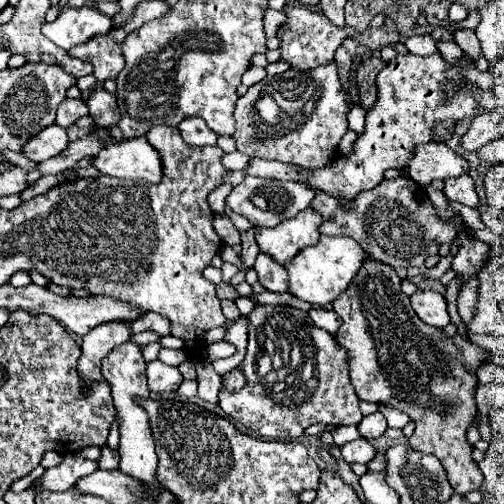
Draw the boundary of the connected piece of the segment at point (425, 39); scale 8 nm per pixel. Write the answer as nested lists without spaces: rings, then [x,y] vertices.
[[[419,34],[419,36],[411,36],[405,40],[405,46],[411,54],[417,56],[431,56],[433,52],[437,52],[435,40],[429,34]]]

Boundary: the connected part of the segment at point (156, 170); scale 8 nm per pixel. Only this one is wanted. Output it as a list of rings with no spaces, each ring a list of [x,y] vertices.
[[[129,138],[119,144],[109,144],[97,154],[95,166],[107,176],[145,180],[151,184],[157,184],[163,176],[161,156],[147,138]]]

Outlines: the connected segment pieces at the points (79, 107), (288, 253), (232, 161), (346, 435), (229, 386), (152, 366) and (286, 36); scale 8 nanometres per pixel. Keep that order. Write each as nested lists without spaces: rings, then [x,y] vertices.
[[[65,98],[65,100],[59,104],[55,124],[61,126],[61,128],[67,128],[67,126],[71,126],[77,118],[87,116],[87,114],[89,114],[89,108],[87,108],[87,102],[85,102],[83,98]]]
[[[309,206],[275,228],[259,228],[255,234],[259,250],[273,256],[279,264],[287,264],[301,248],[319,242],[321,222],[323,216]]]
[[[231,152],[231,154],[225,154],[225,156],[221,158],[221,162],[223,162],[223,166],[229,168],[229,170],[245,170],[245,166],[247,166],[247,162],[249,162],[249,156],[245,156],[245,154],[241,154],[241,152]]]
[[[337,426],[337,428],[333,428],[331,432],[333,432],[333,440],[335,440],[337,446],[347,444],[347,442],[361,437],[357,426]]]
[[[233,368],[231,372],[221,374],[221,384],[229,392],[239,392],[247,382],[245,382],[245,374],[241,372],[241,368]]]
[[[153,360],[147,364],[147,384],[151,392],[157,392],[157,394],[175,392],[181,382],[183,382],[183,376],[177,370],[177,366],[165,366],[159,360]]]
[[[285,6],[285,14],[287,14],[289,22],[279,32],[279,38],[283,40],[281,42],[281,58],[285,62],[289,62],[289,66],[295,70],[311,70],[321,64],[331,64],[335,50],[341,46],[341,42],[345,38],[357,34],[355,29],[350,26],[337,28],[325,16],[319,16],[305,6]]]

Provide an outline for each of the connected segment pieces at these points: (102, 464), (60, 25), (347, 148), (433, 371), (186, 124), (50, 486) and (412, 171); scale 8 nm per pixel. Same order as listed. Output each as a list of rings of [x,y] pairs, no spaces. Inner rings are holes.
[[[108,446],[101,448],[101,456],[98,459],[100,469],[113,470],[119,467],[120,456],[118,450],[111,450]]]
[[[65,6],[55,22],[45,24],[43,32],[51,42],[69,50],[77,44],[83,44],[91,36],[109,32],[111,26],[113,26],[111,18],[99,12],[97,8],[91,8],[91,6],[67,8]]]
[[[347,130],[347,134],[341,138],[339,142],[339,152],[341,156],[351,156],[353,154],[353,142],[357,140],[357,132],[353,130]]]
[[[371,258],[365,260],[365,264],[355,274],[349,288],[333,302],[333,310],[343,320],[341,328],[337,330],[337,342],[347,350],[349,376],[357,396],[361,400],[393,406],[409,414],[415,420],[415,429],[409,438],[409,446],[419,452],[437,456],[447,472],[451,488],[457,494],[467,494],[471,490],[477,490],[483,482],[483,476],[475,460],[471,458],[473,446],[467,442],[465,432],[477,414],[475,370],[485,360],[491,360],[493,356],[457,334],[449,338],[439,328],[429,328],[427,324],[423,324],[413,312],[409,296],[401,292],[401,278],[397,276],[397,272],[389,264],[385,262],[381,264],[379,260],[371,260]]]
[[[185,118],[177,128],[191,146],[213,146],[217,140],[217,134],[201,118]]]
[[[67,454],[59,466],[53,466],[43,472],[43,476],[33,484],[37,492],[65,492],[81,476],[97,470],[95,460],[87,460],[79,454]]]
[[[443,142],[419,144],[417,148],[413,148],[413,158],[407,162],[409,176],[421,186],[427,186],[431,180],[461,176],[467,170],[467,160],[449,150]]]

